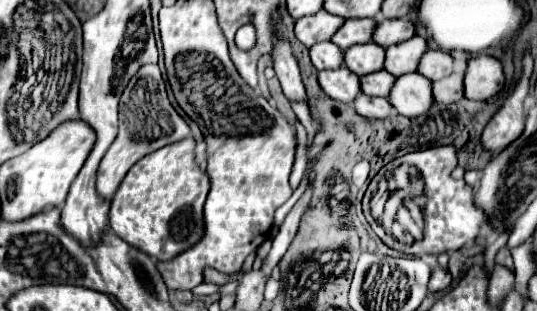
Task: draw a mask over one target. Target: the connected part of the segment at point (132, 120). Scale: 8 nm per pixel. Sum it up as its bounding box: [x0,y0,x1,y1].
[98,64,190,198]

